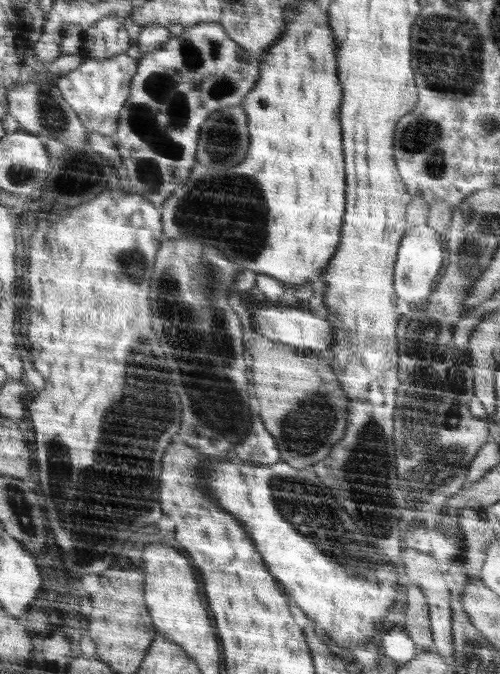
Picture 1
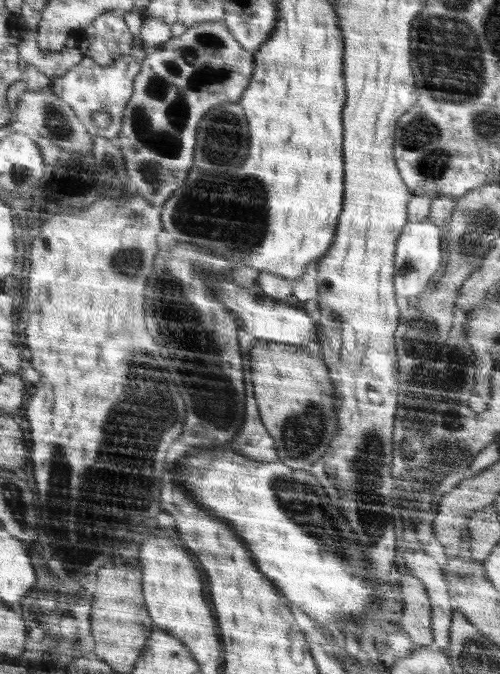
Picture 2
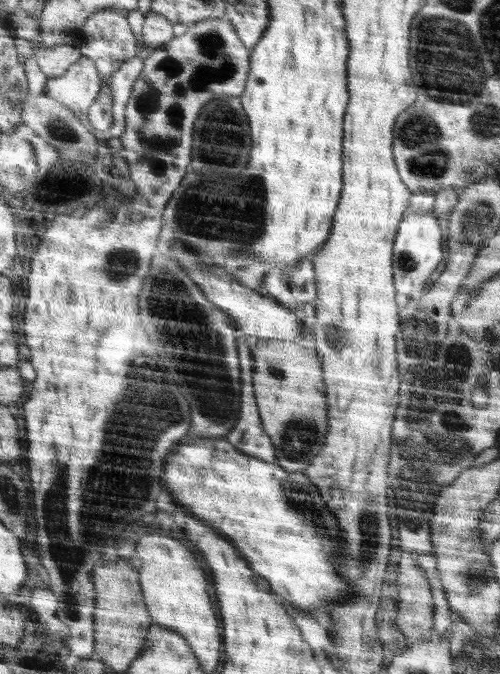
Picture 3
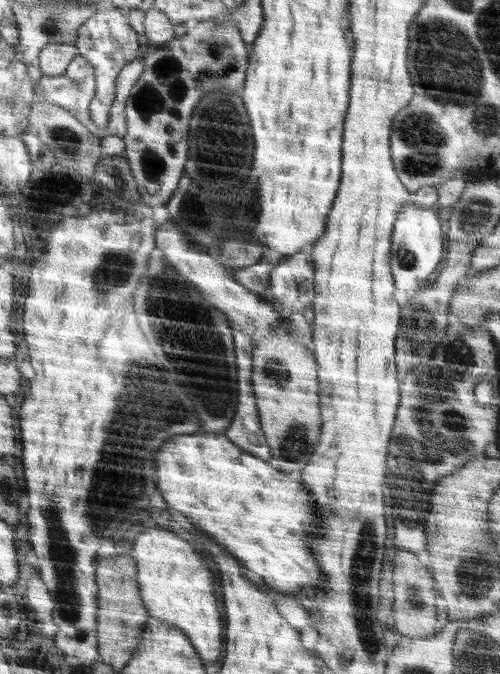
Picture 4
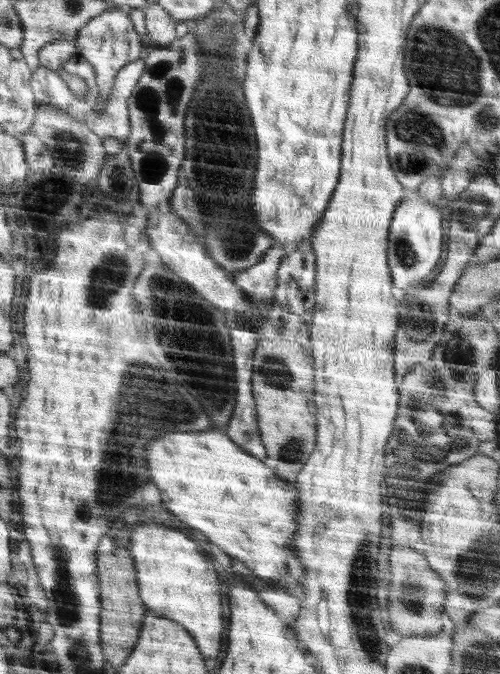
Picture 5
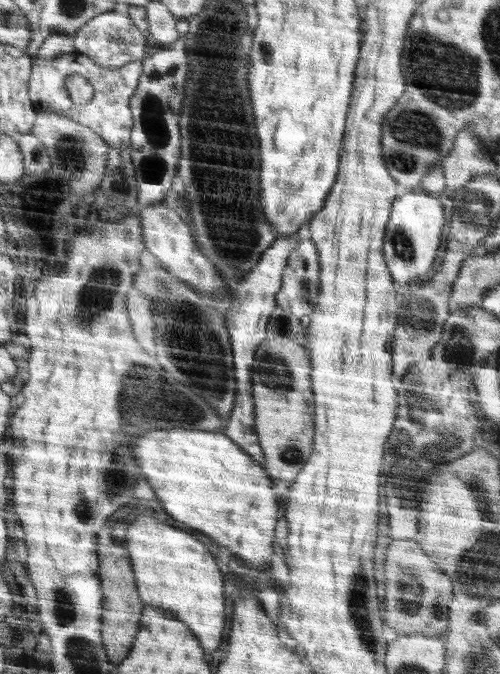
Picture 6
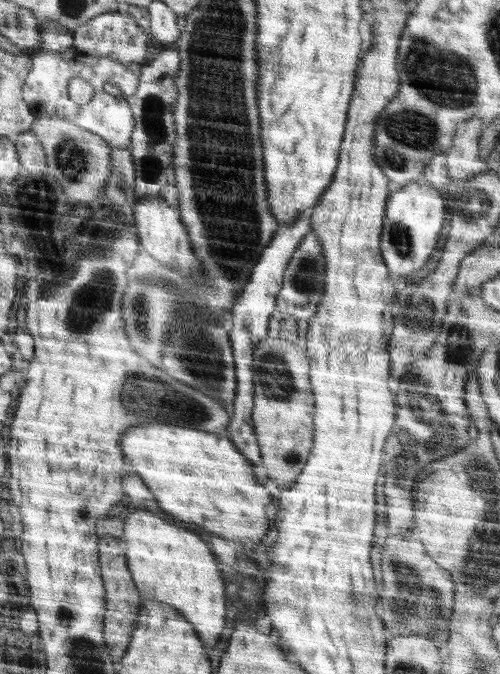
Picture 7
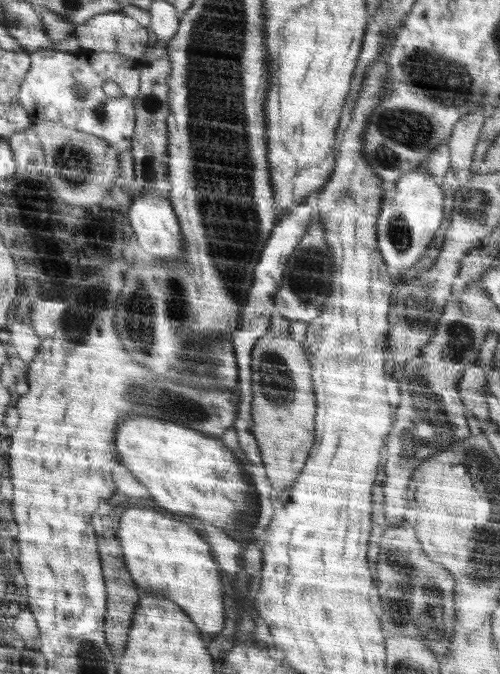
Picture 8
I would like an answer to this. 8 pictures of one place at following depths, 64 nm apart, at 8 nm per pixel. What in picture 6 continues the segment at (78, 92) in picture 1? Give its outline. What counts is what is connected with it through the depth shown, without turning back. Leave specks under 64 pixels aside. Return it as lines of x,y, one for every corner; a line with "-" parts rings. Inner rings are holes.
78,50
64,53
55,59
40,58
35,64
31,76
31,97
37,111
57,112
66,114
72,120
93,128
103,136
114,149
128,149
131,146
131,128
133,116
131,115
129,100
137,89
137,84
142,74
143,61
132,61
122,68
109,69
100,66
96,59
-
72,74
81,74
89,79
94,86
95,95
85,105
77,105
68,95
66,80

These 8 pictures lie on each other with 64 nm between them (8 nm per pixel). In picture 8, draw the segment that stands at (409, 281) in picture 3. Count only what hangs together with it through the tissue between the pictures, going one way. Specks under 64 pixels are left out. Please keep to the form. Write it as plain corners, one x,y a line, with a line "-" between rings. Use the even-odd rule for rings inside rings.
425,167
404,173
391,189
384,188
383,194
378,220
379,249
387,262
388,270
406,270
426,252
428,244
442,224
444,194

